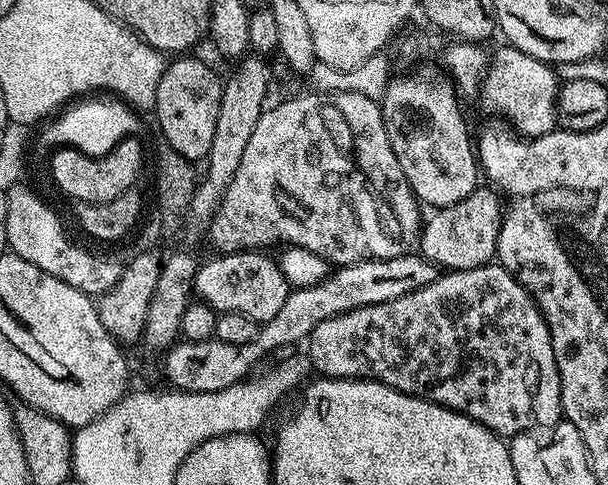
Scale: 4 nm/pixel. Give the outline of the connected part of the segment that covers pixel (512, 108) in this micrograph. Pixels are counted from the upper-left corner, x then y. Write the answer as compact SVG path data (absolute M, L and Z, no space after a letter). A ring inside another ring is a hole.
M502 44L494 56L494 64L480 82L482 98L490 110L499 110L506 114L511 127L519 135L527 138L542 138L546 134L555 133L558 121L558 91L560 79L555 67L548 62L536 60L536 56L528 56L528 52L520 52L515 46Z

